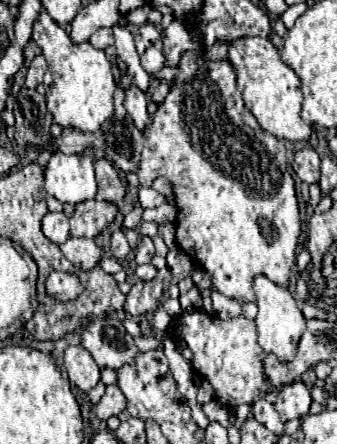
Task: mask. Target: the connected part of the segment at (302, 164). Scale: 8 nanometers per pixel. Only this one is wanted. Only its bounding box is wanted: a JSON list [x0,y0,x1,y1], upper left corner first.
[292,147,320,183]

